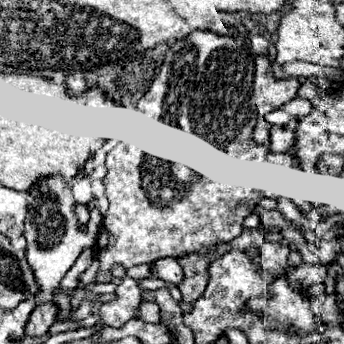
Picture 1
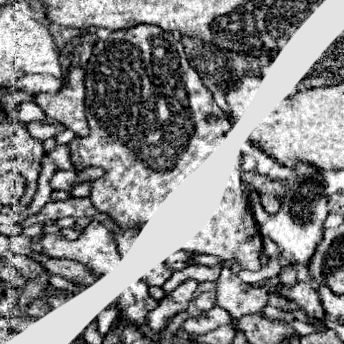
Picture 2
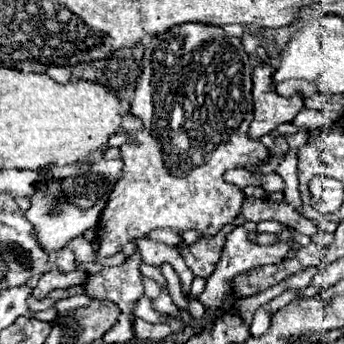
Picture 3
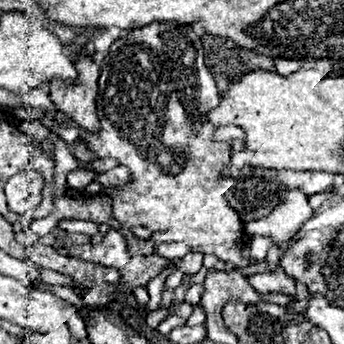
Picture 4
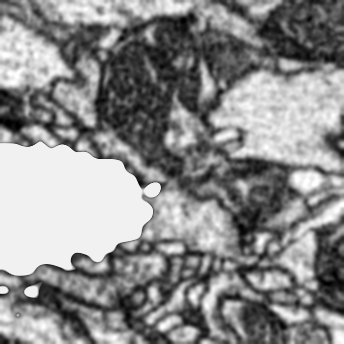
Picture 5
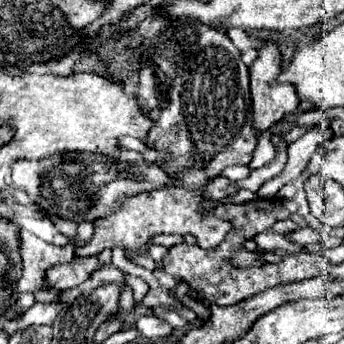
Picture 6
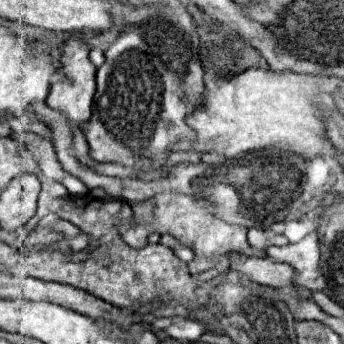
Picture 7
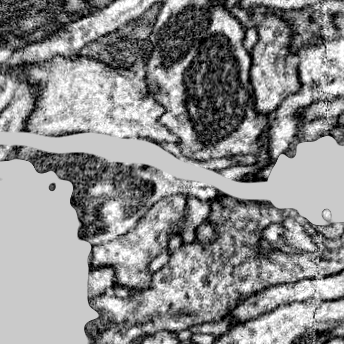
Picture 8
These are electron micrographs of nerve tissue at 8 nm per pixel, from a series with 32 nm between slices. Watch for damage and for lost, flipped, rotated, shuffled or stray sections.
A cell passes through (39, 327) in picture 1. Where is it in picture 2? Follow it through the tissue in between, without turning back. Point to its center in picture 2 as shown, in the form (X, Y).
(307, 298)

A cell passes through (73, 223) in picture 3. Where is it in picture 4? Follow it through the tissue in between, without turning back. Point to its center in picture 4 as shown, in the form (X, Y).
(283, 223)

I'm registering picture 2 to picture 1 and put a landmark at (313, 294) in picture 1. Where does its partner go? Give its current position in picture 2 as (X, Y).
(14, 279)

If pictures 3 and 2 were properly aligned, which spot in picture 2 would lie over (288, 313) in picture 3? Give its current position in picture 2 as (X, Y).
(42, 301)

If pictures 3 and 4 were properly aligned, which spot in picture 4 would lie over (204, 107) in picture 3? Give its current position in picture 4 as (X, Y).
(144, 102)

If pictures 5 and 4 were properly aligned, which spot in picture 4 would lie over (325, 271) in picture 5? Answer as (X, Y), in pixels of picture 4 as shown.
(327, 272)

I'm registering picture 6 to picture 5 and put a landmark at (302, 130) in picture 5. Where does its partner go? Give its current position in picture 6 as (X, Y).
(33, 125)

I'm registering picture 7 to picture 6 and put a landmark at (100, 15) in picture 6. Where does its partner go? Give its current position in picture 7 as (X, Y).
(237, 12)

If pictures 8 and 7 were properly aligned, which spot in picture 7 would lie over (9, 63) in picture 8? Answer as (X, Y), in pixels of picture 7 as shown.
(335, 77)

